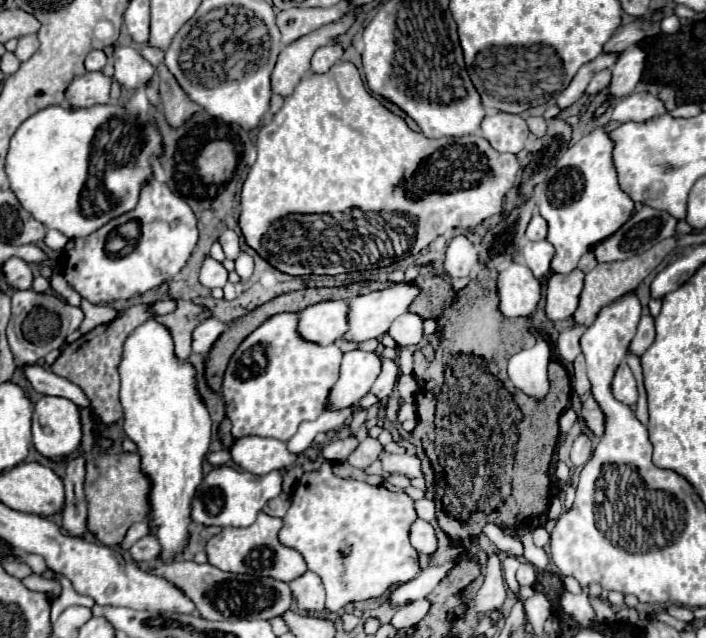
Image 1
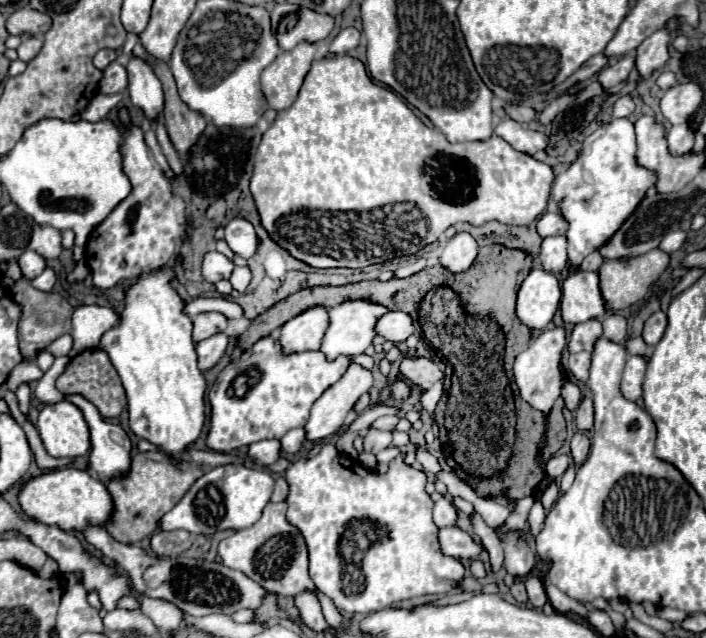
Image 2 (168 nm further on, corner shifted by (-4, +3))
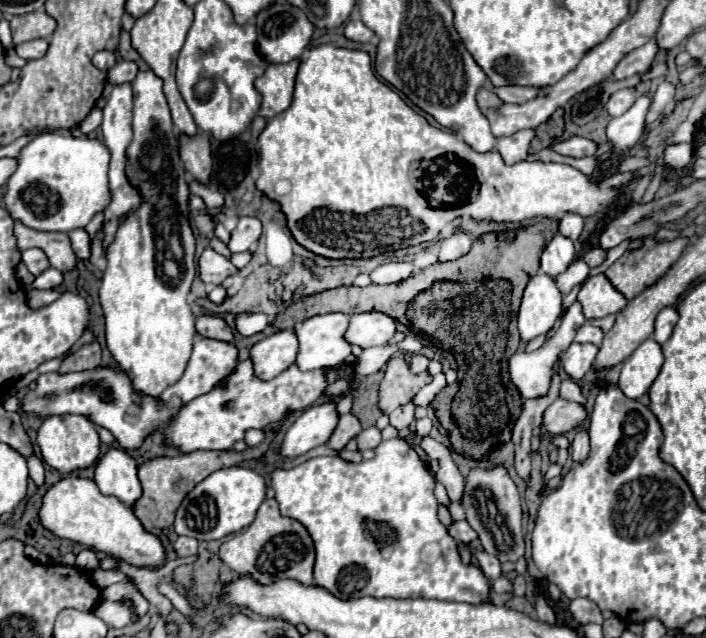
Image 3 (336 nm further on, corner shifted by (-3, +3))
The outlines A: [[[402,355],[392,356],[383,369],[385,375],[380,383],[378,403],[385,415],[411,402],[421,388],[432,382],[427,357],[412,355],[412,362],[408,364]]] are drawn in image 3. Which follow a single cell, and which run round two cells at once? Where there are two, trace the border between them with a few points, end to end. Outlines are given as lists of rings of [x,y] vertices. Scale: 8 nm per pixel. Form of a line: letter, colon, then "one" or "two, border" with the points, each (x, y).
A: one

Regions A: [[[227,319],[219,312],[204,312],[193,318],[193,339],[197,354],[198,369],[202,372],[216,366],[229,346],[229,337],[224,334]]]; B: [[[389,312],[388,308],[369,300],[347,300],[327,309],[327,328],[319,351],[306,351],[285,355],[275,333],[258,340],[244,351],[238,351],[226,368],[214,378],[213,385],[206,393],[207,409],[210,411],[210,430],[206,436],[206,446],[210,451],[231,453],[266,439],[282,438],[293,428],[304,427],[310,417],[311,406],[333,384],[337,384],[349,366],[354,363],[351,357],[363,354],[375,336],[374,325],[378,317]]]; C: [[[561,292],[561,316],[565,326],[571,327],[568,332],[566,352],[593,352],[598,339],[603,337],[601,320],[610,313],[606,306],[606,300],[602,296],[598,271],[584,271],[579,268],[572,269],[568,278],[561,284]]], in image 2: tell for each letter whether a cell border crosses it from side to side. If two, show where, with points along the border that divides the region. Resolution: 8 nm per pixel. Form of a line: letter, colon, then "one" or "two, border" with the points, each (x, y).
A: two, border (223, 333), (219, 332), (210, 335), (195, 343)
B: two, border (319, 350), (329, 361), (340, 355), (350, 357)
C: two, border (600, 320), (598, 318), (587, 319), (571, 327)

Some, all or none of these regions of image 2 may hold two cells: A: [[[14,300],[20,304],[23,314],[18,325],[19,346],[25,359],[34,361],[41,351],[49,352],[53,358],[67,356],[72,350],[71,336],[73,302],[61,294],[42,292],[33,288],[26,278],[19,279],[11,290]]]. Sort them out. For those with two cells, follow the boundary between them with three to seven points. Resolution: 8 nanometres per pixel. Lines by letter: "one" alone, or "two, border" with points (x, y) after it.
A: two, border (70, 333), (66, 332), (59, 335), (43, 350)

